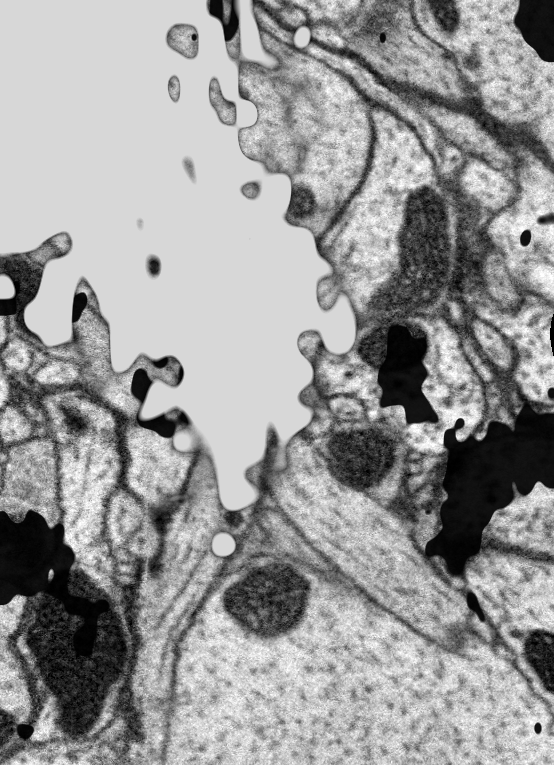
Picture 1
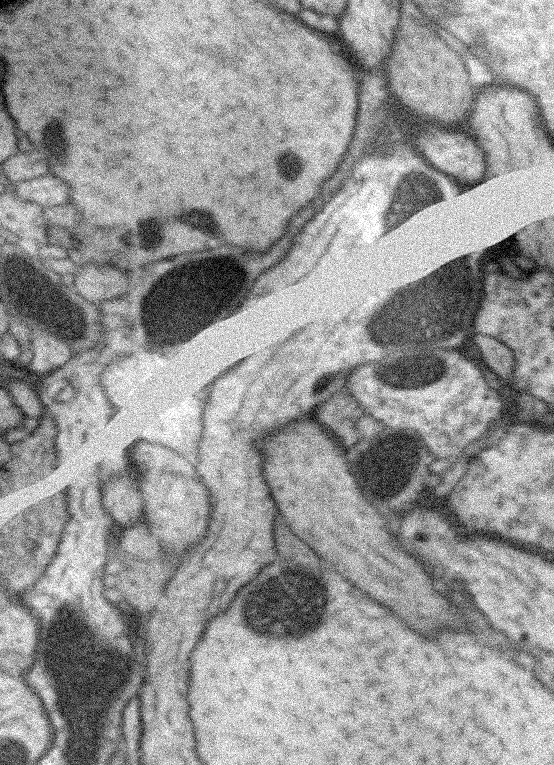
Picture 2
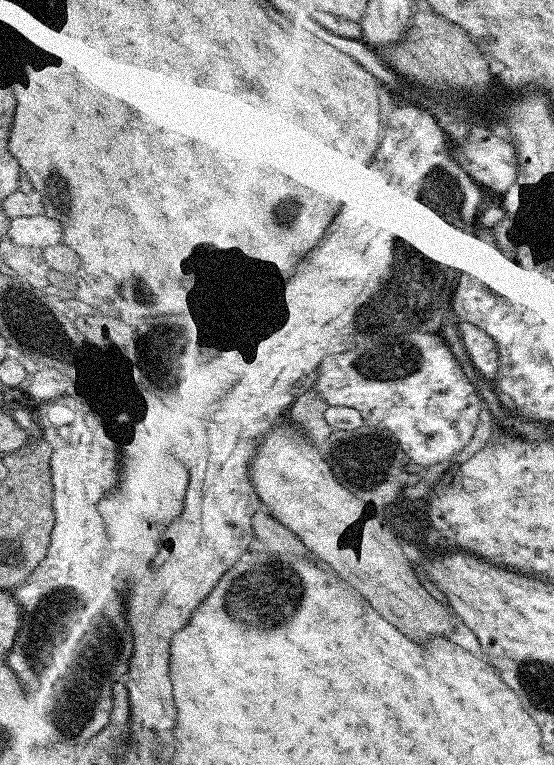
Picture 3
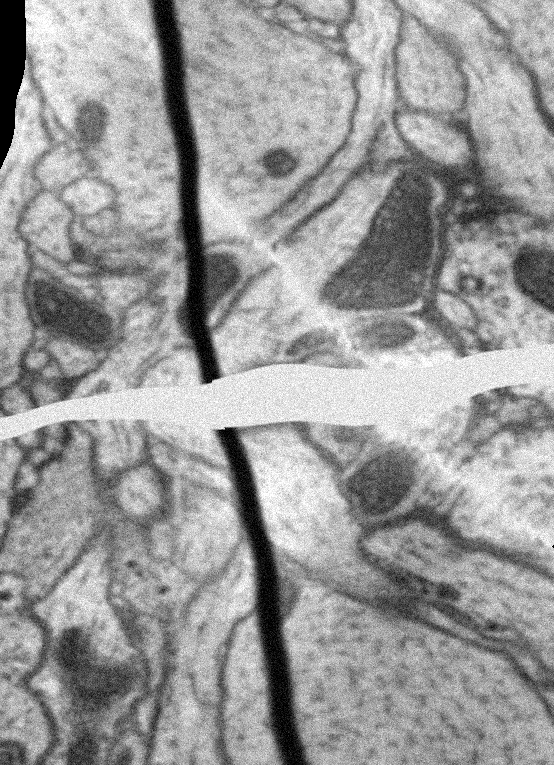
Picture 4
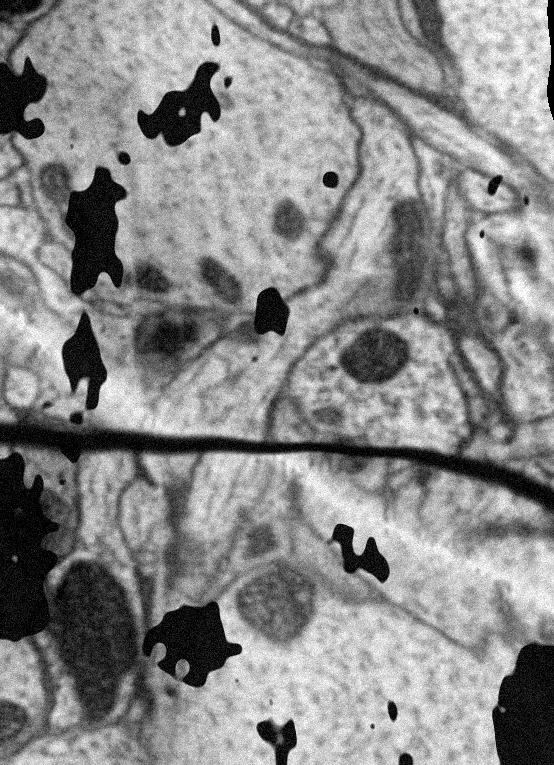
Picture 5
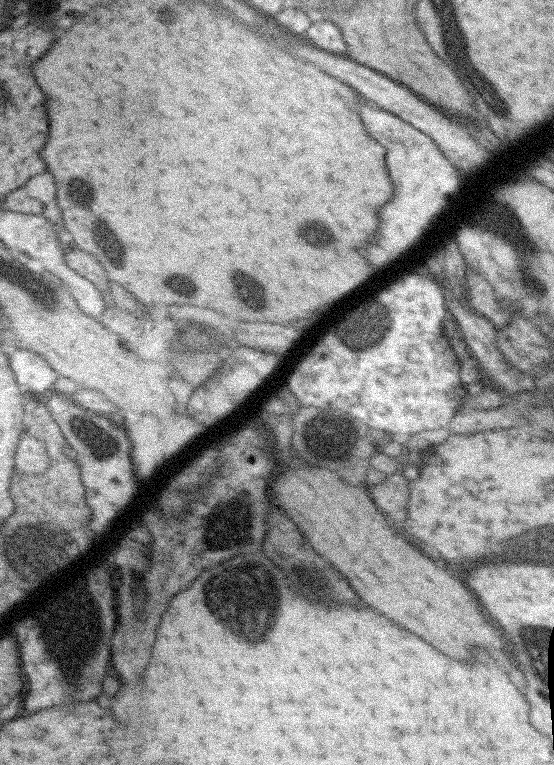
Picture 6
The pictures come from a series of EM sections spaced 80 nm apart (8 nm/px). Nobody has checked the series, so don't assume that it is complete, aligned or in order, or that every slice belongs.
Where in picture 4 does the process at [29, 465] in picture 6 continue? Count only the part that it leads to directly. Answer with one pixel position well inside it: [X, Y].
[15, 401]

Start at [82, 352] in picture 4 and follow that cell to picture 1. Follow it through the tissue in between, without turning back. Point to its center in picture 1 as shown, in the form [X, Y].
[54, 373]

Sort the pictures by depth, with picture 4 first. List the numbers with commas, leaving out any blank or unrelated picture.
4, 2, 3, 1, 5, 6

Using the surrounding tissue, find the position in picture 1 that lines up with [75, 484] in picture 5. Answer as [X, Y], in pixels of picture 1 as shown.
[60, 503]

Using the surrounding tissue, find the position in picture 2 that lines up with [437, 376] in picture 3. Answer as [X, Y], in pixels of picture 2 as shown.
[456, 381]

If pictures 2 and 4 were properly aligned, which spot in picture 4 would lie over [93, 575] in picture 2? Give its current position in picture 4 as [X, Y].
[109, 583]

